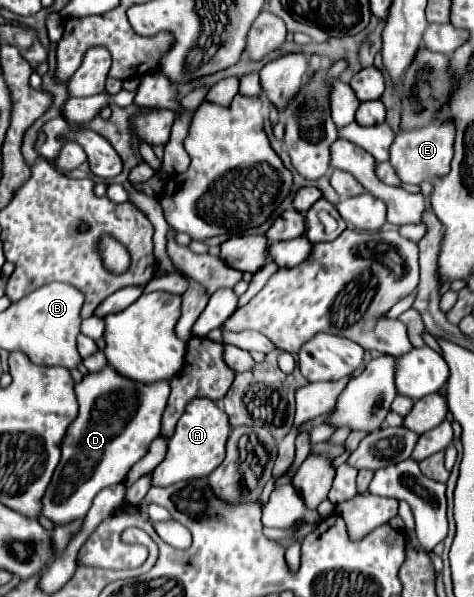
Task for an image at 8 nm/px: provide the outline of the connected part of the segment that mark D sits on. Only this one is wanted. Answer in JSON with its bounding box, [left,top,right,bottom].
[42,367,170,525]

